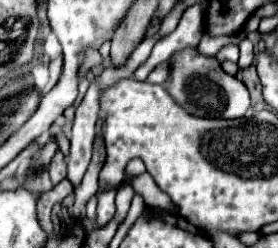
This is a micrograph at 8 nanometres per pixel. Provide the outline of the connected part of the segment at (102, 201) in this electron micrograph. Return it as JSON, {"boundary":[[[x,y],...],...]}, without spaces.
{"boundary":[[[98,190],[98,194],[96,194],[96,200],[98,200],[98,206],[96,206],[98,218],[96,218],[96,222],[82,220],[86,230],[98,228],[98,226],[106,224],[114,216],[114,198],[116,198],[116,190]]]}

